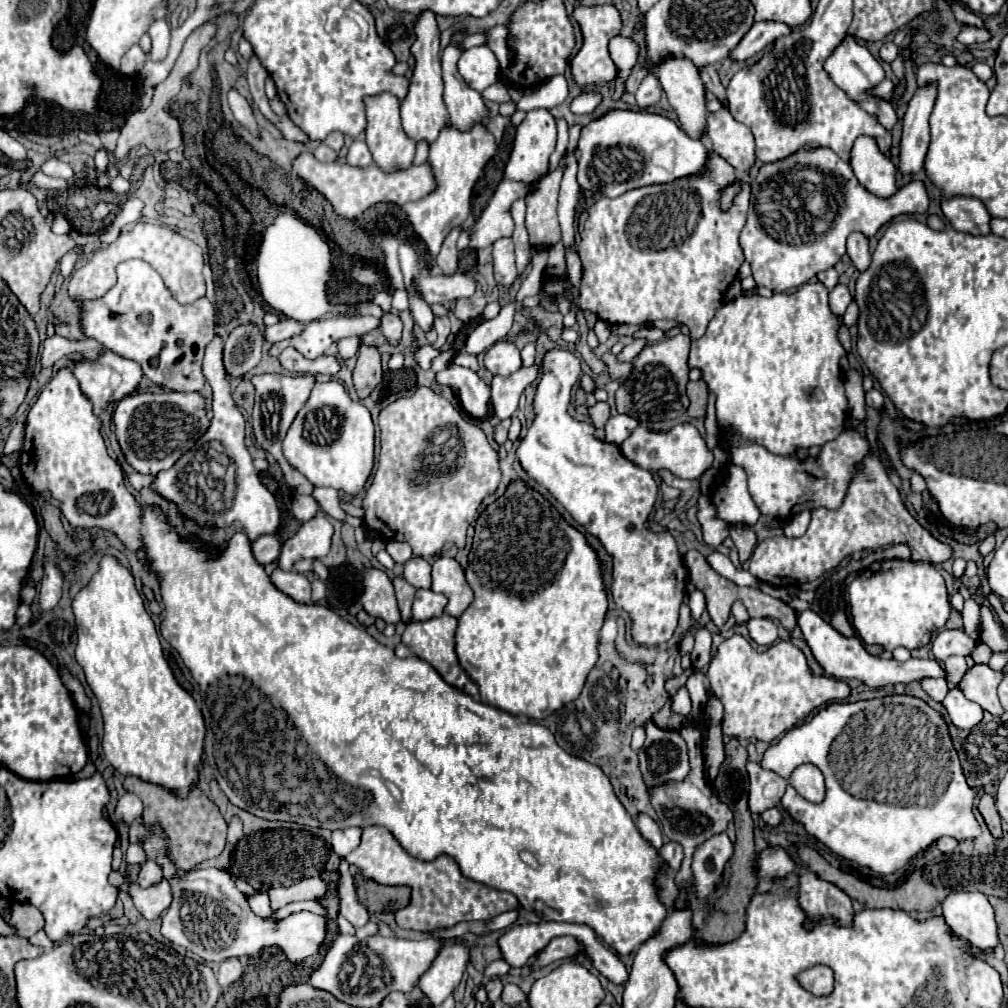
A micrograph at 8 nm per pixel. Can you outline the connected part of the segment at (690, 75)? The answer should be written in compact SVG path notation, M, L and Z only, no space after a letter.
M666 57L656 65L656 75L684 131L698 139L706 129L706 101L696 65L686 57Z

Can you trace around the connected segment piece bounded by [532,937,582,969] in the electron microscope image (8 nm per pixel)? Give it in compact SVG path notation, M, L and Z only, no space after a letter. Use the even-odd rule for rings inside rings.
M556 937L544 947L544 951L538 955L538 959L534 961L532 967L538 969L538 967L544 967L544 965L550 965L554 961L574 957L580 951L582 951L582 943L576 937Z

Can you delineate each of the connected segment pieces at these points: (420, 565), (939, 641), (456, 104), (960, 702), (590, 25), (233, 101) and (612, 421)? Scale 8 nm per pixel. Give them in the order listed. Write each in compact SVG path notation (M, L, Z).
M412 557L404 563L404 579L416 589L430 589L430 563L422 557Z
M942 629L932 641L932 653L940 663L952 655L968 655L972 649L974 639L970 639L962 629Z
M466 29L452 33L450 43L442 49L442 79L444 79L444 103L450 113L452 125L458 129L470 129L476 121L482 121L488 111L482 95L466 85L456 69L456 61L462 55L460 45L466 39Z
M958 687L950 689L946 699L942 701L942 705L946 707L952 723L958 729L972 729L974 725L978 725L982 721L982 707L970 699L964 697L964 693L960 693Z
M576 5L572 11L572 19L580 25L582 31L582 47L580 51L570 59L570 71L574 77L574 83L580 89L592 89L592 87L600 87L606 85L608 81L614 81L618 75L618 69L614 65L614 61L608 55L608 41L620 33L622 29L622 17L620 11L614 5Z
M232 89L232 91L228 93L228 103L230 103L230 109L232 109L234 117L236 117L240 123L244 123L246 127L250 127L250 131L256 131L256 121L254 121L252 109L250 109L250 105L246 103L246 99L244 99L236 89Z
M630 415L610 417L608 425L606 425L606 441L614 443L614 445L620 445L636 427L638 427L638 421Z

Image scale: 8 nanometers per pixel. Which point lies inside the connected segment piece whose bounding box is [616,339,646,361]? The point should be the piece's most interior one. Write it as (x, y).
(634, 347)

